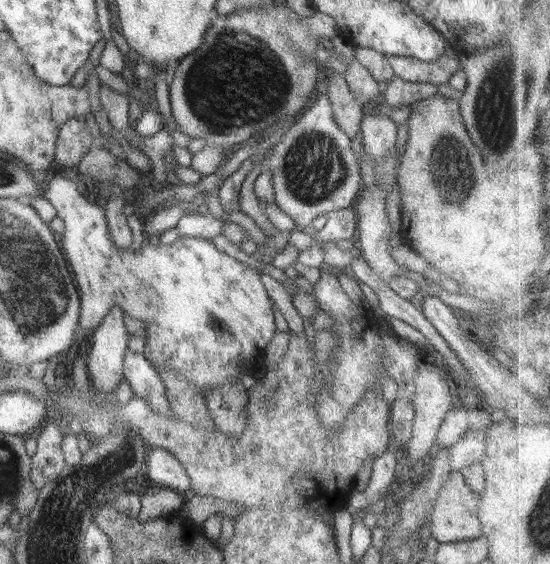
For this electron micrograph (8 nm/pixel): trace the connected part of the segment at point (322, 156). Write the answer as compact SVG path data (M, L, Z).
M318 94L312 100L312 104L307 106L307 111L305 113L298 115L297 119L293 121L290 128L284 133L281 138L281 141L273 146L273 152L266 159L266 169L273 173L273 191L275 194L275 203L279 206L279 209L283 210L283 213L287 213L297 222L297 229L302 228L311 228L311 221L315 219L315 217L319 217L319 215L328 216L330 212L339 211L339 209L345 209L349 207L353 201L358 197L357 193L360 193L363 189L363 183L360 174L360 166L361 164L357 164L357 160L355 159L355 153L351 148L351 140L350 138L334 120L333 109L331 105L331 101L329 101L329 97L327 95Z

